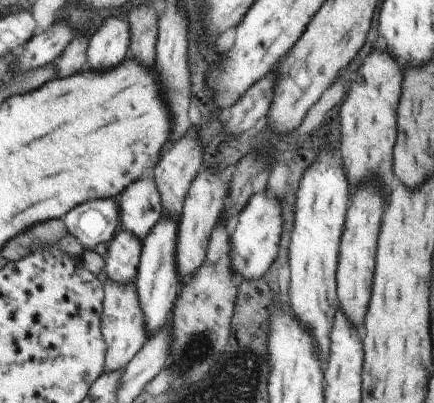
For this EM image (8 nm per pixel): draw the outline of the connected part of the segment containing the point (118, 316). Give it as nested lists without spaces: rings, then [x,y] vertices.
[[[106,280],[103,283],[101,303],[100,331],[105,343],[105,362],[103,372],[124,369],[126,363],[143,346],[147,338],[147,329],[136,293],[136,284],[125,284]]]

